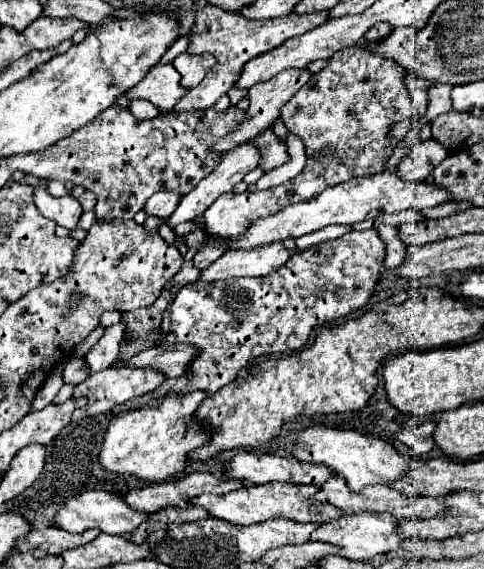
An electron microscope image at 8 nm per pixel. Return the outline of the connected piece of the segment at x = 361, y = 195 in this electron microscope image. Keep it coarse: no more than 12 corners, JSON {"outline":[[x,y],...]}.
{"outline":[[394,172],[352,178],[258,220],[232,248],[448,202]]}

